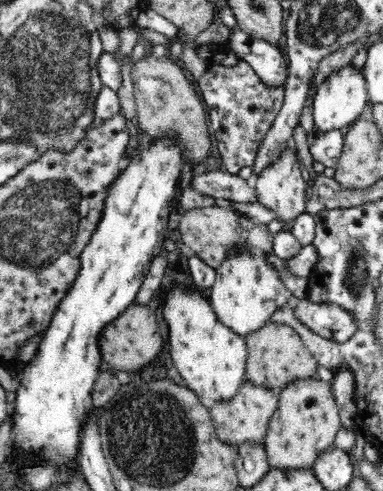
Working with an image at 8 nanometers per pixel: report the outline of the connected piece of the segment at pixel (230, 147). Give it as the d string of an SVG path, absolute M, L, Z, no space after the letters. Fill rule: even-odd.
M215 68L213 78L206 80L204 73L196 80L203 94L203 99L209 108L210 128L214 143L217 146L218 156L229 174L237 175L243 168L253 169L259 146L263 144L267 132L271 130L277 114L281 112L284 103L285 87L271 89L253 70L247 68ZM219 72L227 72L225 76L217 76Z

